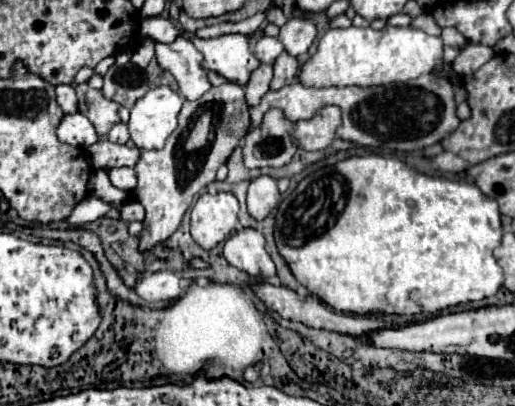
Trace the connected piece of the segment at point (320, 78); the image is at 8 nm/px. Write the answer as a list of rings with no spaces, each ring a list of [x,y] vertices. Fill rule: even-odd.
[[[385,25],[383,29],[329,29],[317,45],[317,53],[301,67],[299,81],[305,85],[317,87],[373,87],[387,85],[395,81],[417,79],[419,75],[437,75],[451,77],[453,63],[443,57],[443,39],[435,35],[427,35],[415,27],[393,27]]]

